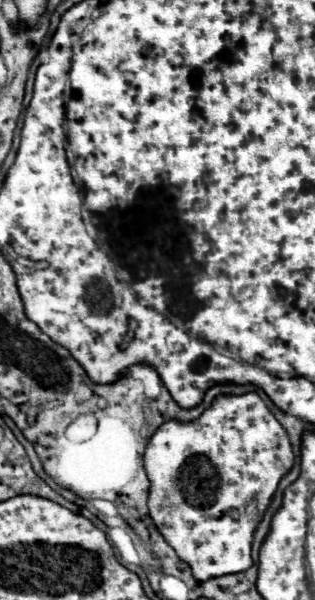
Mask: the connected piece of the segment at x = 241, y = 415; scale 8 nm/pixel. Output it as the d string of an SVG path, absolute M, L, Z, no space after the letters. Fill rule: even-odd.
M256 392L242 396L218 396L198 420L188 424L166 422L150 438L144 454L144 468L150 478L150 516L178 558L192 568L198 582L246 572L254 564L254 532L268 510L282 476L290 472L292 464L294 452L286 430Z

